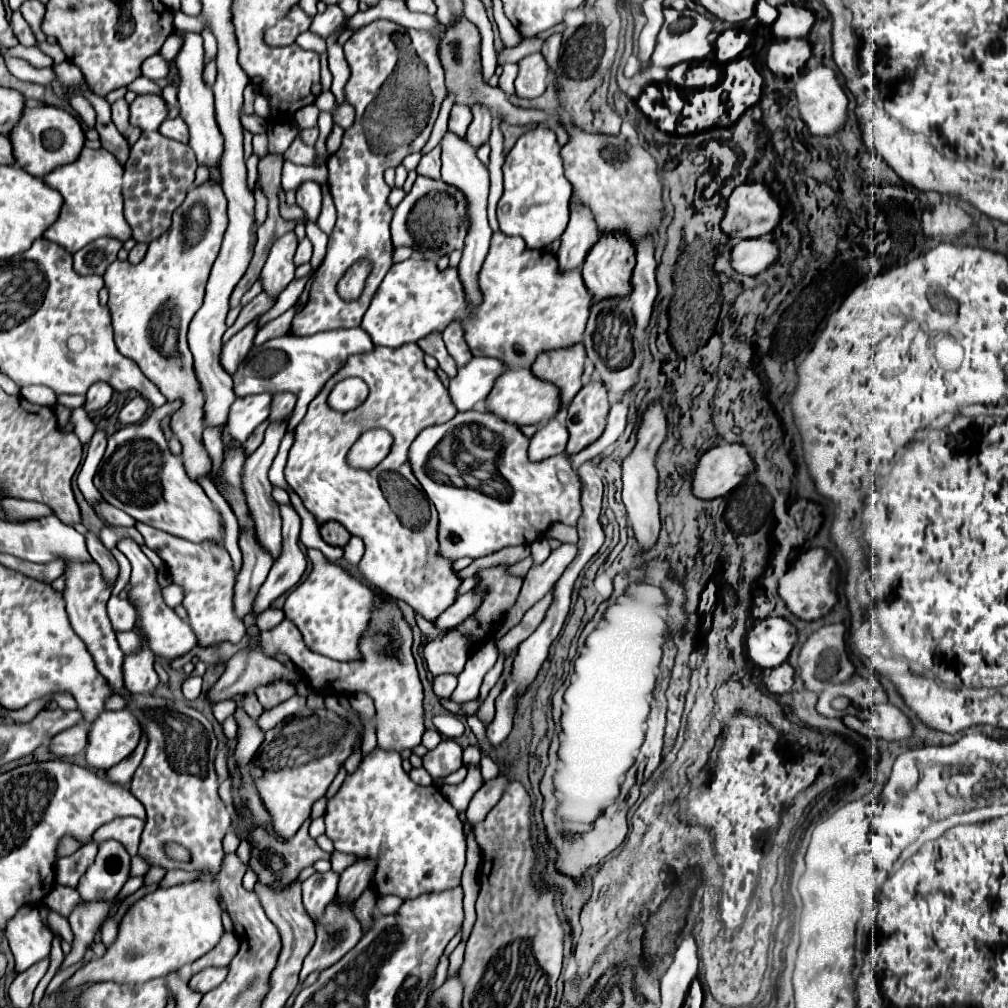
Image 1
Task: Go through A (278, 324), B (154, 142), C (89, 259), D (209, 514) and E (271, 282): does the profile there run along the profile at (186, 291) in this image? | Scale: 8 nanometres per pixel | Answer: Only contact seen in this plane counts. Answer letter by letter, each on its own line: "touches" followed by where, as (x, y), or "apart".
A: apart
B: touches (172, 215)
C: touches (108, 266)
D: touches (185, 470)
E: apart

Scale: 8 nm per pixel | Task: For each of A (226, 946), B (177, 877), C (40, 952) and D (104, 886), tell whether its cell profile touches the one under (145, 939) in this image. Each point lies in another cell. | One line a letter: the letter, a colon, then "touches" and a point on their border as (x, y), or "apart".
A: touches (207, 951)
B: touches (179, 883)
C: apart
D: apart

